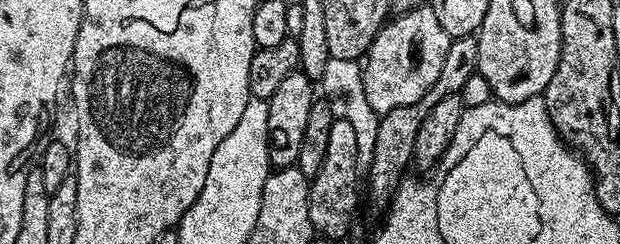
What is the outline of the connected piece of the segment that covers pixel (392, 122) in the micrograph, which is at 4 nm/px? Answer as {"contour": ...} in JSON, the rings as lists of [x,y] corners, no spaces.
{"contour":[[[467,35],[461,39],[453,39],[450,49],[446,53],[446,61],[442,65],[442,73],[438,81],[414,105],[402,105],[390,109],[380,116],[380,124],[374,138],[371,140],[372,164],[368,167],[368,199],[376,207],[387,208],[391,204],[396,191],[402,182],[404,170],[408,163],[413,162],[415,137],[418,129],[422,129],[422,121],[426,121],[428,111],[434,109],[443,99],[455,96],[471,75],[477,74],[478,45],[473,36]]]}

